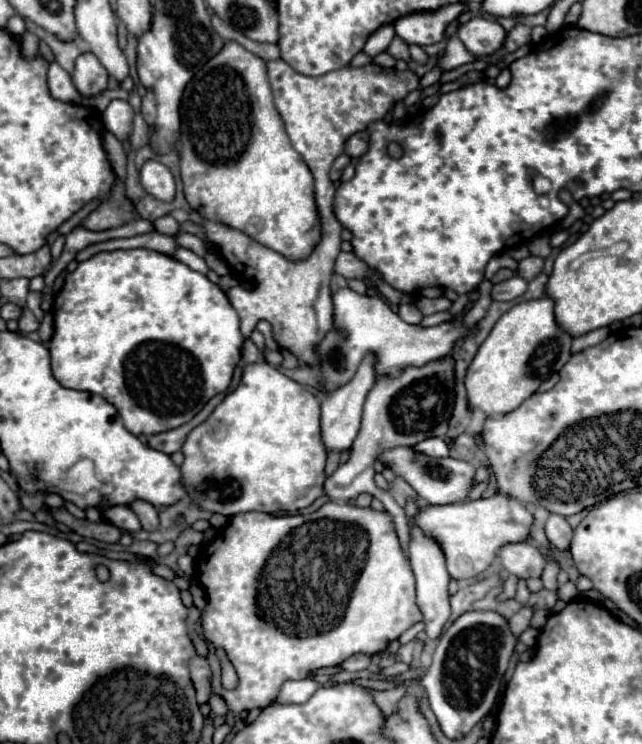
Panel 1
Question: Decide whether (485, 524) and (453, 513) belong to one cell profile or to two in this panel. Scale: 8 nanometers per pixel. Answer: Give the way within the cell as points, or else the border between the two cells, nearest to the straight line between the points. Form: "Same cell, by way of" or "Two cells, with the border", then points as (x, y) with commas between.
Same cell, by way of (454, 518)

